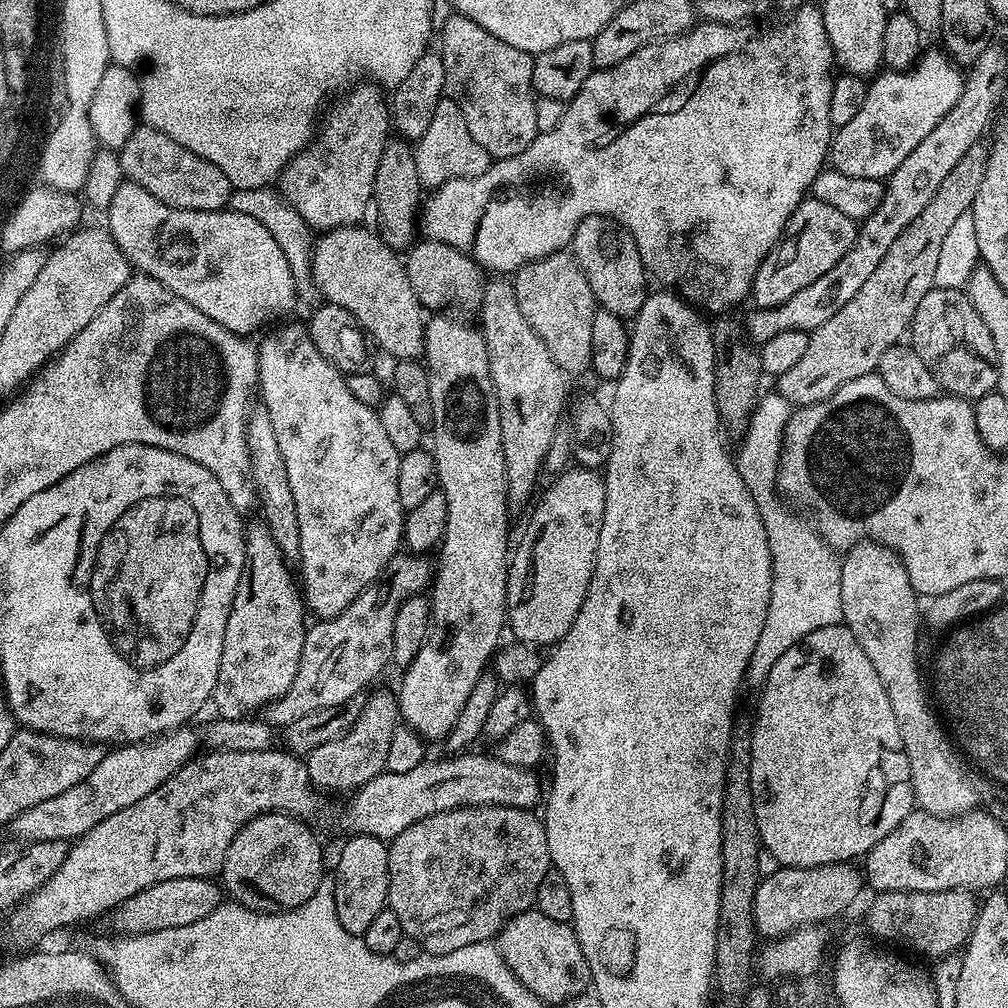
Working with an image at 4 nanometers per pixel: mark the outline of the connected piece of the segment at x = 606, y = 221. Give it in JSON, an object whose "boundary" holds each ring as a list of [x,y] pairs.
{"boundary":[[[591,216],[578,226],[572,236],[570,251],[586,274],[597,305],[621,318],[635,317],[650,291],[650,276],[632,235],[609,216]]]}

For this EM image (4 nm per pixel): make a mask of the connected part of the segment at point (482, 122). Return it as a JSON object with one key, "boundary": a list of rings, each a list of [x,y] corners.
{"boundary":[[[451,14],[444,20],[444,29],[440,32],[438,51],[446,66],[446,86],[444,91],[447,99],[454,101],[458,110],[462,110],[462,118],[466,118],[466,126],[474,137],[474,142],[486,150],[490,158],[505,160],[514,154],[522,154],[530,142],[540,132],[538,114],[536,113],[537,93],[532,86],[533,53],[517,50],[502,42],[502,38],[494,38],[490,30],[478,26],[470,18],[459,14]]]}

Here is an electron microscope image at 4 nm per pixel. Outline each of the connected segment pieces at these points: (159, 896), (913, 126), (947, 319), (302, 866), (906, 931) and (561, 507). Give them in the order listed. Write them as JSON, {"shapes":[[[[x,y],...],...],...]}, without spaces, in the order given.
{"shapes":[[[[207,876],[170,878],[166,882],[158,882],[138,894],[126,898],[126,902],[119,904],[111,913],[110,919],[112,919],[113,926],[117,928],[115,931],[125,936],[137,936],[154,930],[175,930],[177,926],[191,926],[192,923],[199,922],[201,918],[206,918],[206,914],[214,914],[214,910],[221,907],[220,896],[222,897],[221,885],[215,879]]],[[[936,48],[929,52],[927,49],[912,67],[902,72],[881,71],[868,84],[862,110],[858,110],[858,114],[854,114],[854,118],[850,118],[846,126],[835,129],[830,149],[830,164],[835,171],[850,174],[850,178],[887,181],[892,172],[902,166],[906,154],[910,154],[910,150],[914,150],[914,146],[918,146],[918,142],[922,142],[922,138],[926,138],[926,134],[930,134],[930,130],[934,130],[934,126],[938,126],[938,122],[942,122],[944,115],[956,105],[964,89],[965,73],[947,52]]],[[[932,287],[918,302],[918,310],[914,310],[912,327],[910,329],[910,346],[926,362],[930,374],[940,383],[945,393],[959,396],[961,400],[974,402],[986,394],[997,391],[999,382],[998,354],[994,346],[994,340],[990,336],[990,329],[983,322],[978,310],[971,304],[971,298],[967,291],[958,288]]],[[[263,812],[260,816],[255,816],[248,825],[240,831],[234,838],[234,842],[230,842],[230,850],[226,850],[226,858],[224,859],[224,867],[222,869],[222,888],[225,893],[232,895],[231,899],[235,903],[241,904],[244,908],[249,908],[255,912],[289,912],[295,908],[303,908],[304,903],[313,899],[321,891],[320,879],[324,876],[324,852],[320,849],[320,840],[311,832],[309,825],[305,821],[288,815],[287,812]]],[[[959,888],[941,892],[882,892],[873,895],[868,908],[868,928],[877,941],[901,944],[920,956],[951,956],[963,949],[972,933],[978,907],[977,897],[972,896],[975,895],[971,891]]],[[[572,466],[553,480],[556,481],[548,493],[539,497],[540,505],[531,509],[532,517],[524,528],[525,536],[517,548],[515,545],[508,566],[507,627],[517,641],[535,646],[555,646],[566,630],[570,630],[574,618],[578,618],[578,610],[582,610],[582,602],[590,586],[598,550],[598,534],[602,530],[604,517],[604,482],[599,471]]]]}

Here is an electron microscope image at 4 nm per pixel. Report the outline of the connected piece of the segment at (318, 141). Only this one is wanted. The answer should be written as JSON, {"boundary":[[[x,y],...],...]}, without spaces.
{"boundary":[[[357,83],[345,100],[323,113],[324,121],[322,116],[312,141],[278,177],[280,196],[317,233],[359,225],[363,221],[360,219],[370,212],[378,158],[382,158],[382,150],[390,139],[390,104],[385,93],[383,96],[379,91],[383,92],[375,83]]]}

